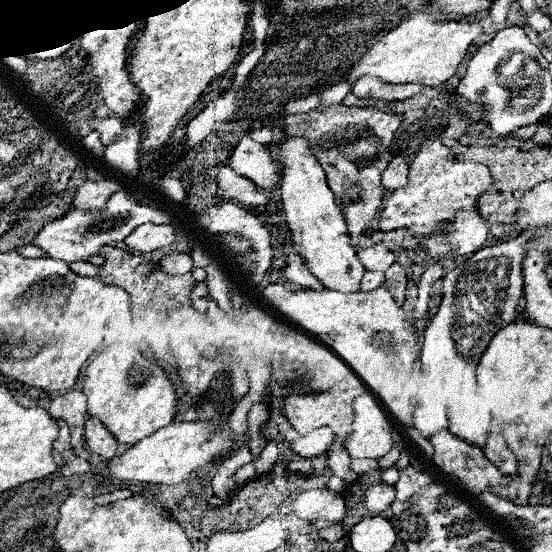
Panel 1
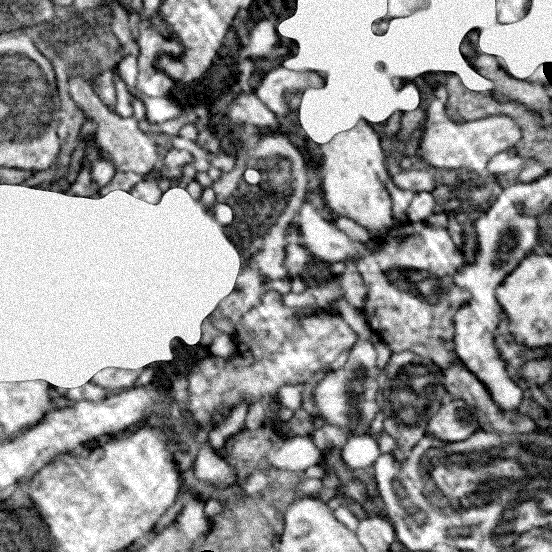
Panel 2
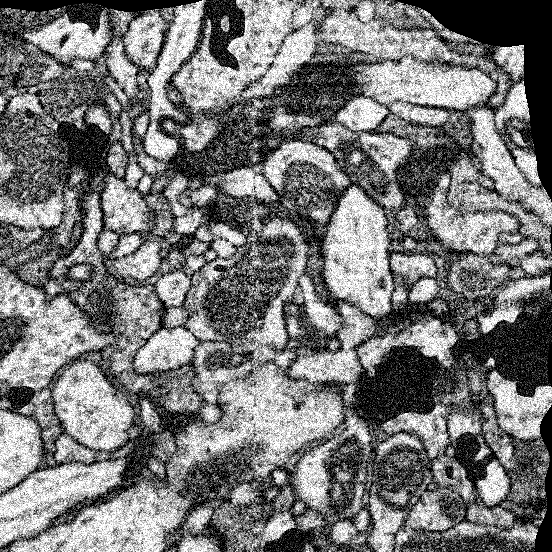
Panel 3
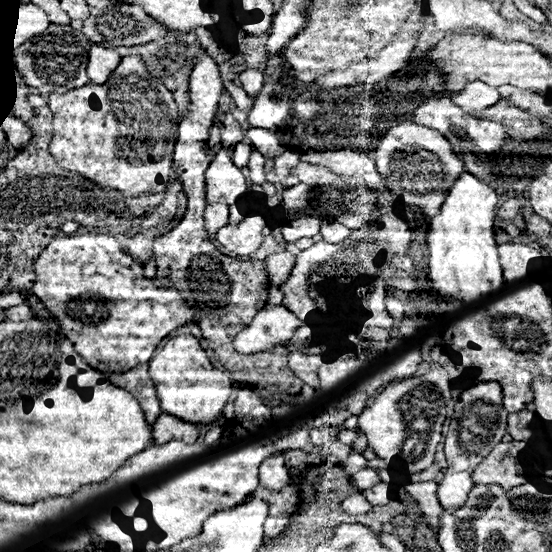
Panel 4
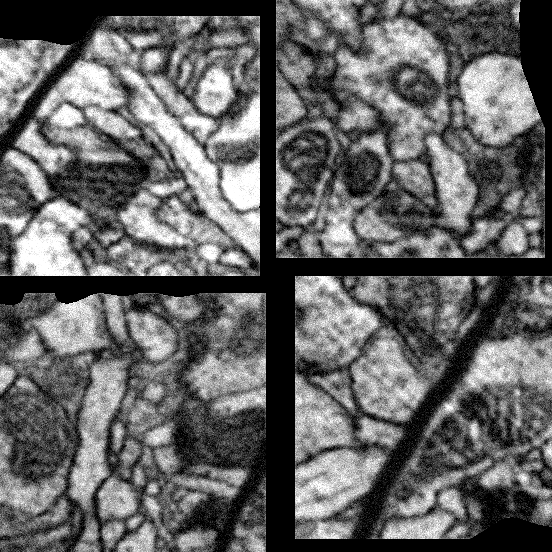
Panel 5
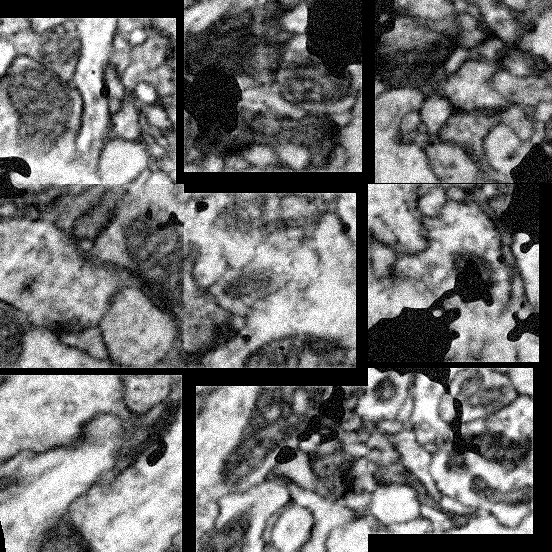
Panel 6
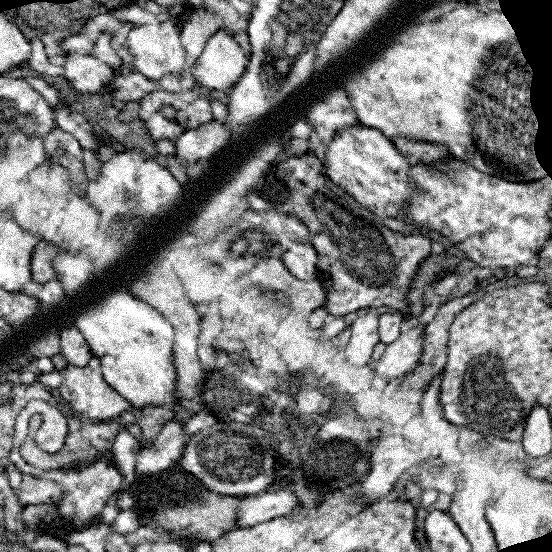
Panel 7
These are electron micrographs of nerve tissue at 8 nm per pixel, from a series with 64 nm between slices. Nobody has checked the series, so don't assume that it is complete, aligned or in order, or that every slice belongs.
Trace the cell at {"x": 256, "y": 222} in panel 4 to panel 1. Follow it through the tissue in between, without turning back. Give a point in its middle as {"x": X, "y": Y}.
{"x": 144, "y": 238}

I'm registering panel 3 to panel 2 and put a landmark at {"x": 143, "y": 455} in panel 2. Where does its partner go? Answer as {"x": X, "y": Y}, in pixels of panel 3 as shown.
{"x": 127, "y": 520}

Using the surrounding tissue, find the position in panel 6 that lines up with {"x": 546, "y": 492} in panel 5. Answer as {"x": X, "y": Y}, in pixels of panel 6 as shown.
{"x": 367, "y": 448}

